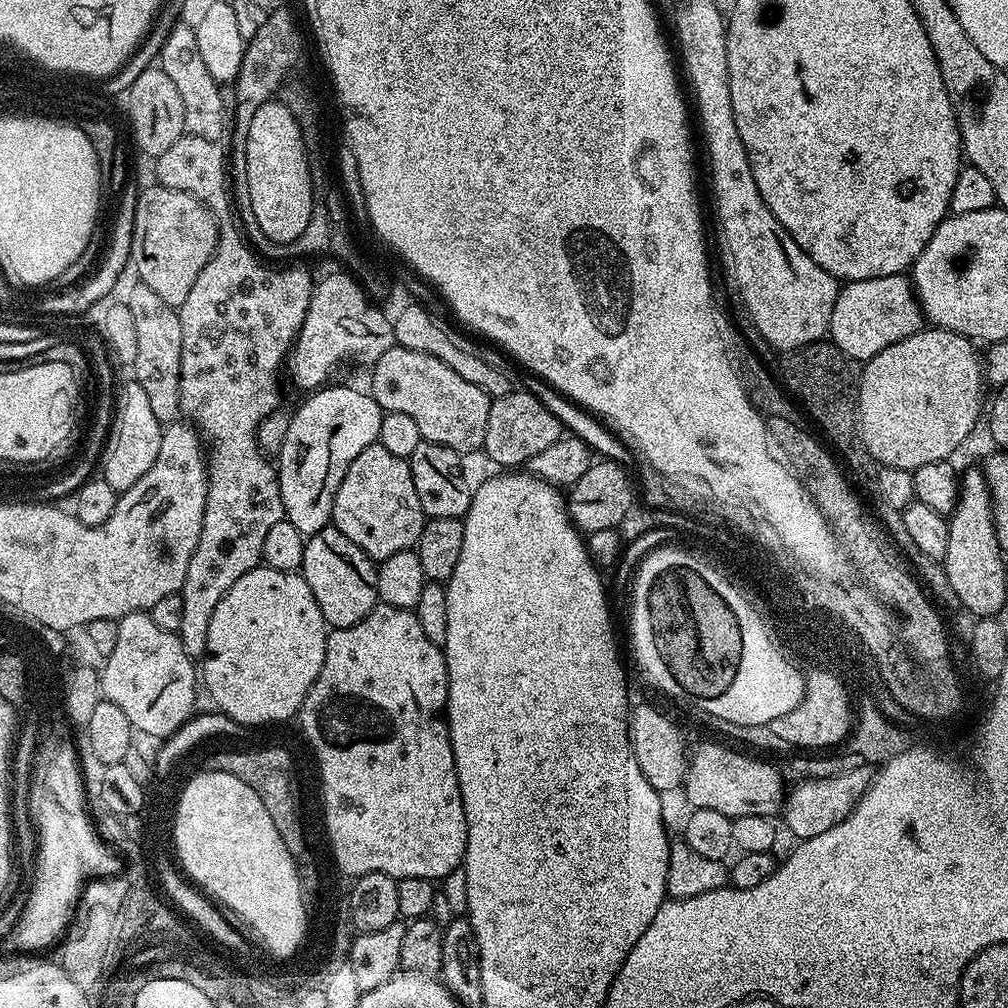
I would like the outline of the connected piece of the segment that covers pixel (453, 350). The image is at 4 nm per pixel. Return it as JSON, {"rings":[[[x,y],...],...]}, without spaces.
{"rings":[[[411,303],[406,305],[392,320],[394,338],[399,347],[406,350],[418,350],[422,354],[430,354],[434,358],[446,362],[446,366],[450,366],[450,370],[456,371],[461,378],[466,378],[466,382],[474,382],[474,386],[478,386],[478,390],[482,390],[487,396],[495,398],[513,391],[514,384],[506,373],[499,372],[490,361],[483,360],[482,357],[475,356],[472,352],[463,352],[448,337],[447,330],[438,321],[432,320],[431,314],[427,312],[428,308],[423,303]]]}

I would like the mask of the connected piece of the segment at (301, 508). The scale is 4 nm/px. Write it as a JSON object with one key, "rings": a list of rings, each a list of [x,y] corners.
{"rings":[[[324,386],[313,391],[312,396],[292,416],[288,429],[284,432],[284,441],[280,444],[280,489],[284,503],[284,515],[307,538],[329,527],[332,519],[332,507],[338,486],[354,458],[362,454],[371,444],[378,441],[378,426],[382,426],[384,412],[378,402],[367,391],[359,392],[356,388],[332,388]]]}

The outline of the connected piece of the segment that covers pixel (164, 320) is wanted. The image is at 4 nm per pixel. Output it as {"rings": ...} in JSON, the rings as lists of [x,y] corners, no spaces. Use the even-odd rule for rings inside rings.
{"rings":[[[136,282],[126,299],[130,306],[130,315],[134,318],[134,327],[138,334],[138,354],[130,366],[134,379],[146,390],[146,399],[150,401],[154,418],[162,426],[177,423],[180,411],[180,371],[182,370],[182,322],[177,309],[172,308],[150,286]]]}

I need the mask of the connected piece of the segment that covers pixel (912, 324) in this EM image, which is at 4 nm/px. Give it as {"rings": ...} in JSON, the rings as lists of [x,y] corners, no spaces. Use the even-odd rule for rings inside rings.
{"rings":[[[907,275],[883,276],[882,278],[866,278],[850,280],[841,287],[838,298],[834,302],[834,310],[830,314],[828,336],[838,351],[843,352],[852,362],[867,362],[871,356],[877,356],[886,346],[894,346],[925,327],[924,311],[916,300],[916,289],[912,287]]]}

